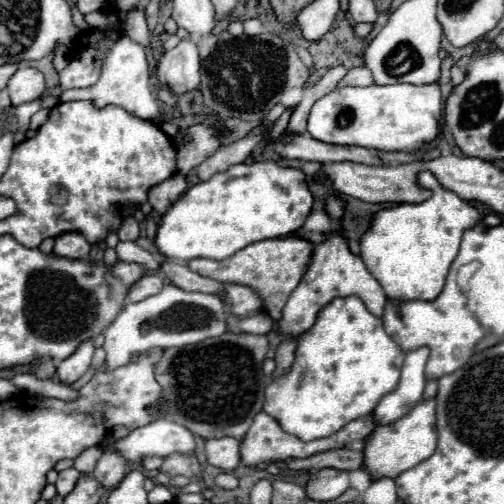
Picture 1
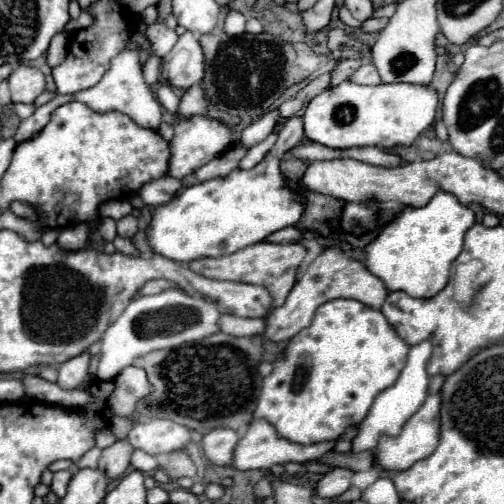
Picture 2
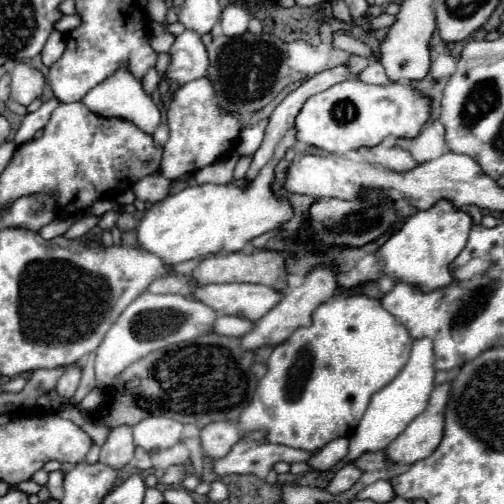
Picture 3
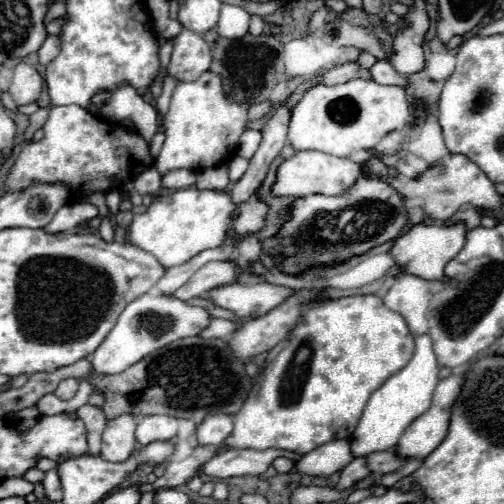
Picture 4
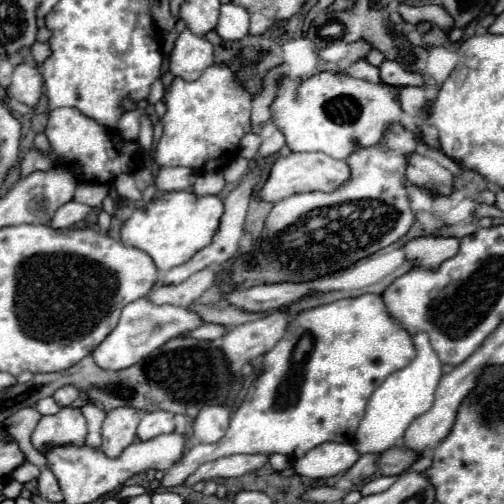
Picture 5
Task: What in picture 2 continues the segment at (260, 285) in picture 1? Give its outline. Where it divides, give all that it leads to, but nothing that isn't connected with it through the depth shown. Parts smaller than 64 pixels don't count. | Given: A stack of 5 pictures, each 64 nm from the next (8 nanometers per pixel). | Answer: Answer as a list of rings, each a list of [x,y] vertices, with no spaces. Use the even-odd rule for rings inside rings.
[[[258,242],[258,244],[246,246],[228,256],[194,260],[194,262],[190,262],[190,268],[192,268],[192,272],[196,272],[200,276],[208,276],[212,280],[234,280],[234,282],[266,286],[270,290],[270,294],[274,296],[274,306],[280,306],[294,286],[296,270],[302,264],[304,256],[306,256],[306,248],[302,244],[262,244],[262,242]]]

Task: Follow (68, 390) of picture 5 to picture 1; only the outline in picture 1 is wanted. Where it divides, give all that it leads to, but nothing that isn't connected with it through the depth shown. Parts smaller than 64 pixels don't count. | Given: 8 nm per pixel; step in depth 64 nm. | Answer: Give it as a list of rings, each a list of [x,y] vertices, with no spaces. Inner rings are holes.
[[[86,340],[80,344],[80,348],[66,360],[58,362],[58,368],[56,368],[56,374],[60,378],[62,384],[70,386],[74,384],[76,380],[82,378],[82,374],[88,370],[90,362],[92,362],[92,354],[94,354],[94,346],[92,346],[92,340]]]

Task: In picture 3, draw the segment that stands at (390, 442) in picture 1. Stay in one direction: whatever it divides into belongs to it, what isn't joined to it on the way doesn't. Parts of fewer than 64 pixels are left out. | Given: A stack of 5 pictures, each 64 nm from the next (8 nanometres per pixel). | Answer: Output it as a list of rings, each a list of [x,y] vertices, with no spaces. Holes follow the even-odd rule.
[[[444,382],[434,388],[428,408],[408,424],[408,428],[386,448],[388,460],[396,464],[414,464],[428,458],[440,444],[444,436],[444,408],[452,384]]]

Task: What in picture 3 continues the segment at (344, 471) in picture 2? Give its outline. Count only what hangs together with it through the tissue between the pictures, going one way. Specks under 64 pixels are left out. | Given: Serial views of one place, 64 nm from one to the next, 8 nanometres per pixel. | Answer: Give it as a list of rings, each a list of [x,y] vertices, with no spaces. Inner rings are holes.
[[[348,462],[344,468],[340,468],[334,476],[334,480],[328,484],[328,492],[332,494],[340,494],[340,492],[346,492],[348,488],[352,488],[352,484],[360,478],[360,468],[356,468],[354,462]]]

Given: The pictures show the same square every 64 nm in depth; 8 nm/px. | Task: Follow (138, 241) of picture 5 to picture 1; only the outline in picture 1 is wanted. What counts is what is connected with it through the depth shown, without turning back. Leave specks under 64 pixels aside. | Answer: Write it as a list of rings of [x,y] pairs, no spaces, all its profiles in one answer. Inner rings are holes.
[[[274,160],[254,162],[250,166],[236,164],[188,188],[166,214],[160,216],[154,242],[160,254],[170,260],[224,260],[248,244],[292,234],[304,224],[312,204],[314,198],[302,170],[282,168]]]

